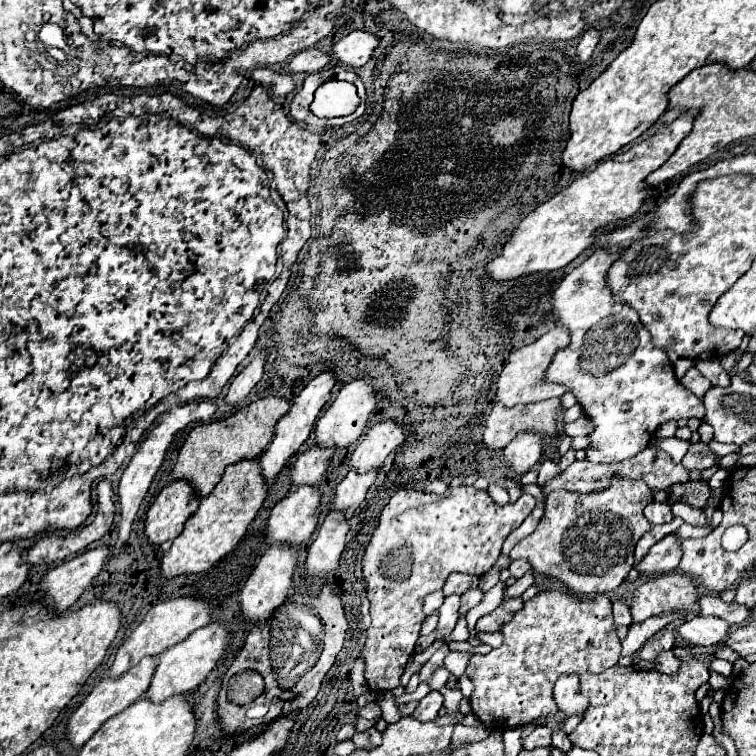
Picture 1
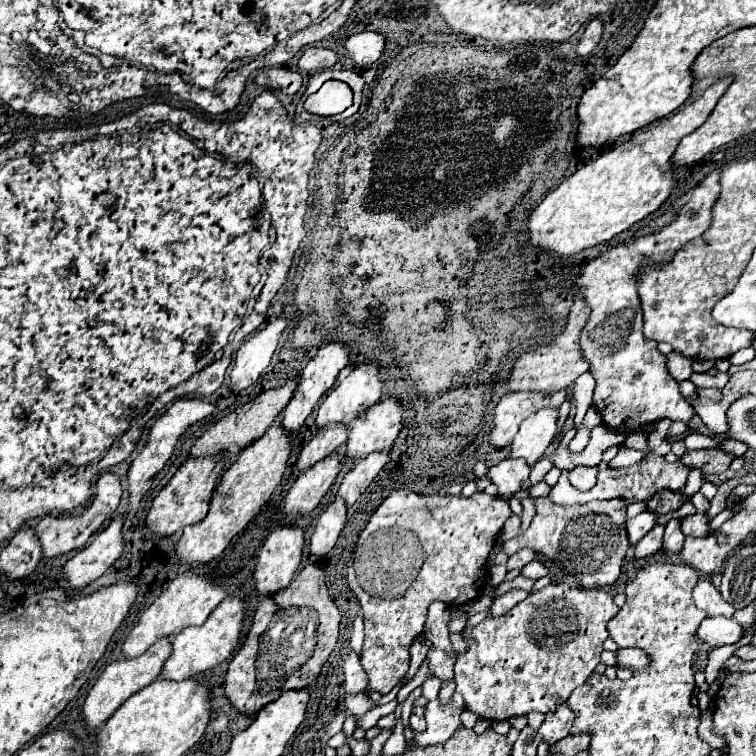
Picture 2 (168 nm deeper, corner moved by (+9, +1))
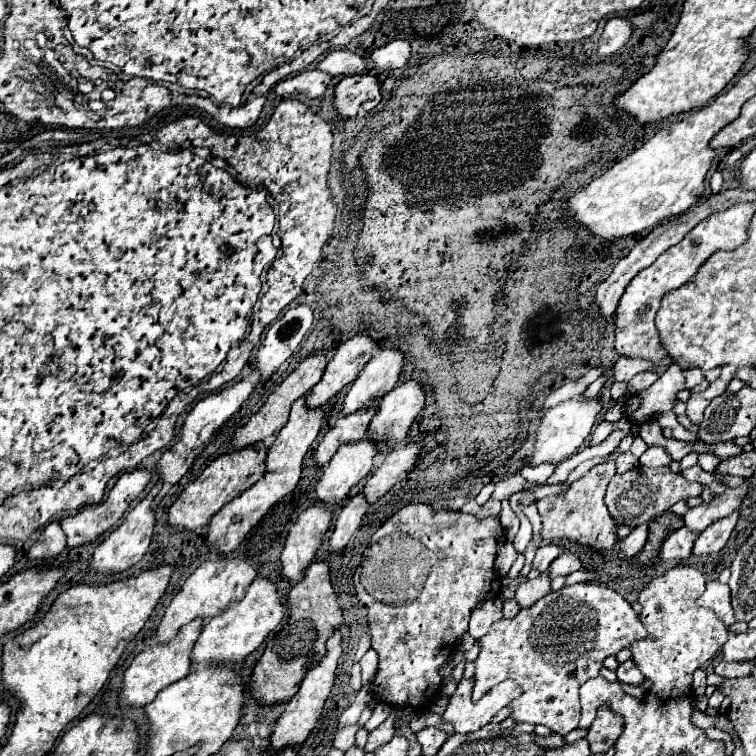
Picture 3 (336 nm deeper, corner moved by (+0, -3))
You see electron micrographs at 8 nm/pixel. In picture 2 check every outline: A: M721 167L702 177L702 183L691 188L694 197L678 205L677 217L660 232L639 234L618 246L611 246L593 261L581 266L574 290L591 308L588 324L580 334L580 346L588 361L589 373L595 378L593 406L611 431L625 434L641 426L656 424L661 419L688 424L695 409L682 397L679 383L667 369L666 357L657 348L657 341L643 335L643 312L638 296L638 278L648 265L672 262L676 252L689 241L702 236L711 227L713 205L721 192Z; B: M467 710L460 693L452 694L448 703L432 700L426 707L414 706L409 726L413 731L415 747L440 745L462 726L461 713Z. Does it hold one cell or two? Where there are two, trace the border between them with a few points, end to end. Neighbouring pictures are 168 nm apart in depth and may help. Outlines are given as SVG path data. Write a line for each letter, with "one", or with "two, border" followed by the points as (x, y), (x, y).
A: one
B: two, border (425, 707), (424, 720), (426, 725), (422, 731), (413, 732)

